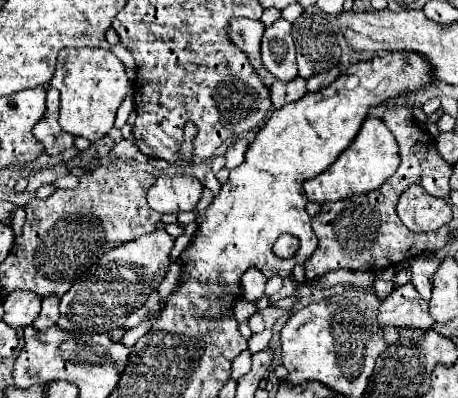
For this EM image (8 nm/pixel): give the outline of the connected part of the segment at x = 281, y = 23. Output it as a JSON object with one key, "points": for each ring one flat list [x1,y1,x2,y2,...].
{"points":[[278,18,272,26,264,30,262,36,262,62,264,68,282,82,290,82,298,74,296,48,292,40,292,26,284,18]]}

